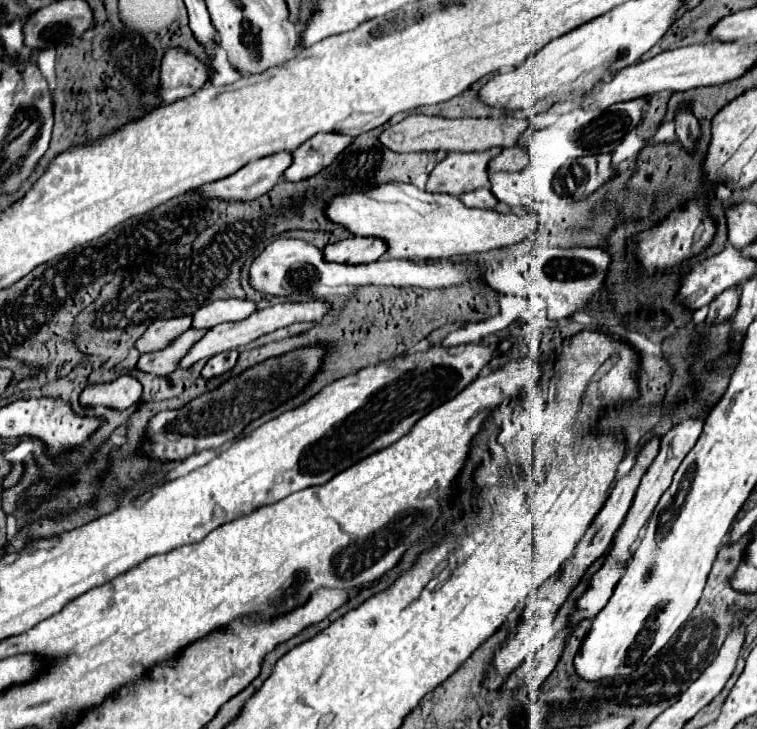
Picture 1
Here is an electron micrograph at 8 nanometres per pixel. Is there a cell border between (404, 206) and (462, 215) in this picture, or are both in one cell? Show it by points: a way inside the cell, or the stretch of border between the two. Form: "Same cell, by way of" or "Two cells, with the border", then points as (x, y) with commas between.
Same cell, by way of (418, 218)

